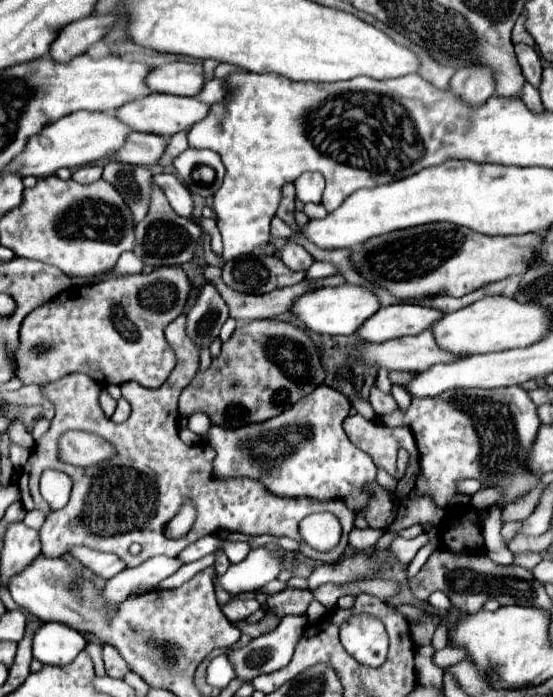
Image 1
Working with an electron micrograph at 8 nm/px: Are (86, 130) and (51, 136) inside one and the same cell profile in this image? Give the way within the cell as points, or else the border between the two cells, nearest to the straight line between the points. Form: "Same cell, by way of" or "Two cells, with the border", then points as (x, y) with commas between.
Same cell, by way of (68, 134)

